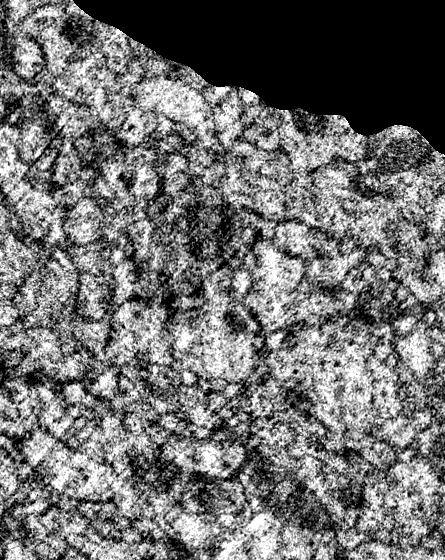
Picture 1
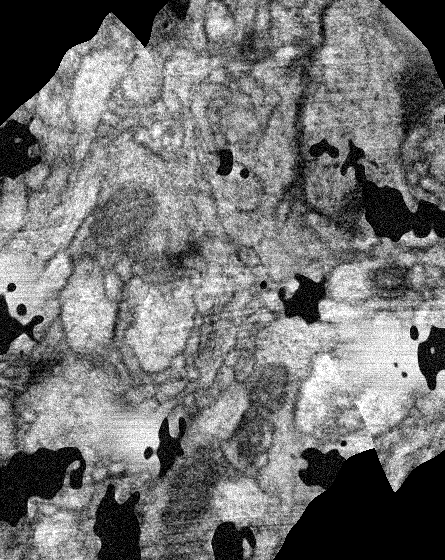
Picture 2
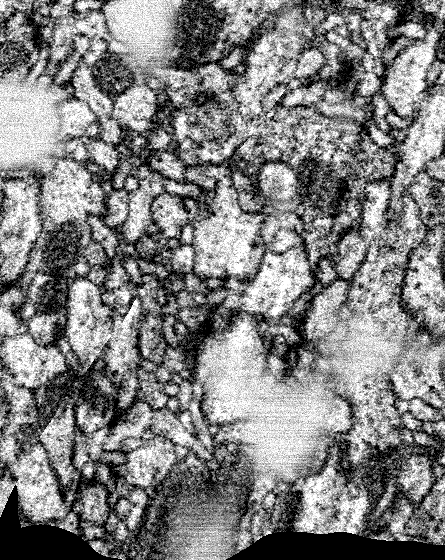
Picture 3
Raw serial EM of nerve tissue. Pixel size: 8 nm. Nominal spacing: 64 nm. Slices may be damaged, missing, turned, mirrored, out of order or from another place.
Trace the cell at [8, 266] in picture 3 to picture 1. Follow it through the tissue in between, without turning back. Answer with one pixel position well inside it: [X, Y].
[73, 474]

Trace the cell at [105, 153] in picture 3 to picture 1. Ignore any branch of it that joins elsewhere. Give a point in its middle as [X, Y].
[105, 386]

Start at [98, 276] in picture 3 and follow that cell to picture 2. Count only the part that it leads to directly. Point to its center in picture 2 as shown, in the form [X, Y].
[225, 378]

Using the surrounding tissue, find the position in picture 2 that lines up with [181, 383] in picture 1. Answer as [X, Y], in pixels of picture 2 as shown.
[202, 335]

